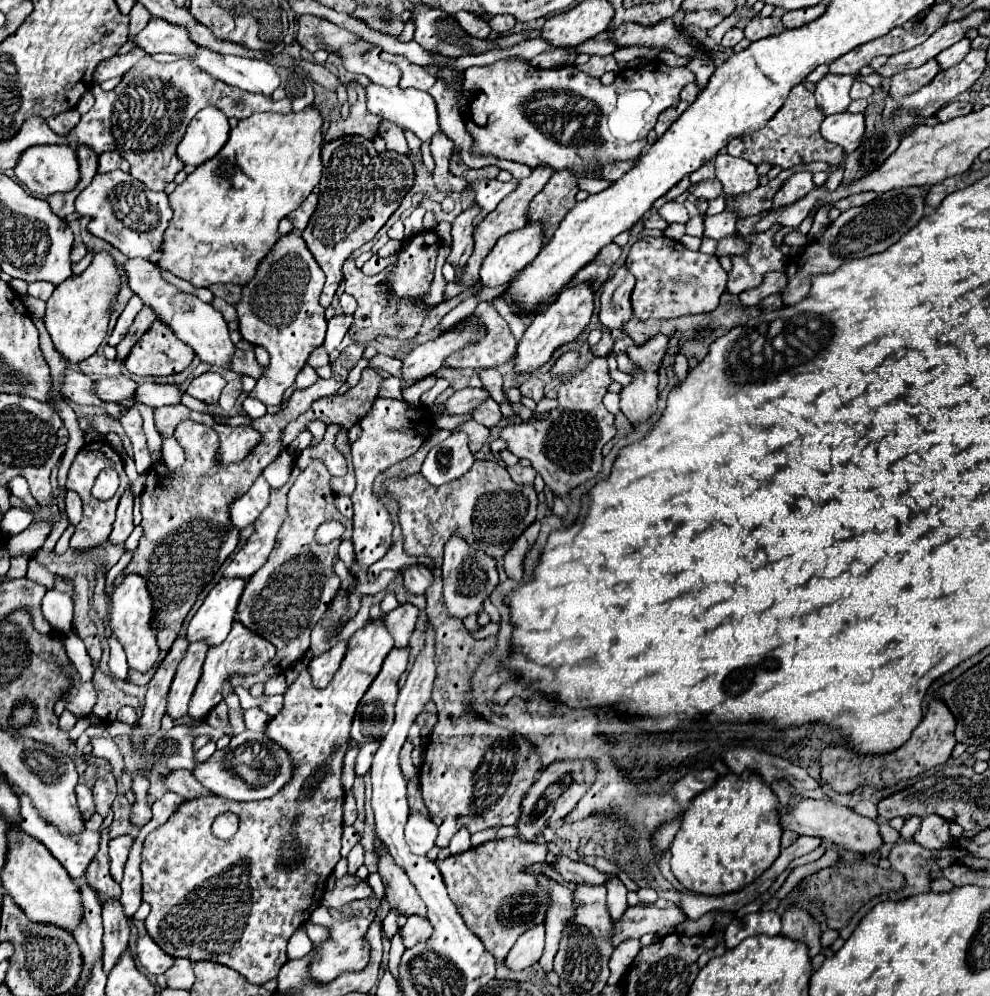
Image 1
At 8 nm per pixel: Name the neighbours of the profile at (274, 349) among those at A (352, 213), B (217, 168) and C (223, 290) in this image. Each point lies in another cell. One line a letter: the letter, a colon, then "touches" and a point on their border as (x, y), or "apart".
A: touches (319, 267)
B: touches (260, 262)
C: touches (240, 296)

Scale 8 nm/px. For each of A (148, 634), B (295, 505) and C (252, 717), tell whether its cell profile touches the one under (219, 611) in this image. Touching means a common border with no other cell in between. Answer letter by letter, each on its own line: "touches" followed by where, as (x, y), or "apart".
A: apart
B: touches (239, 600)
C: apart

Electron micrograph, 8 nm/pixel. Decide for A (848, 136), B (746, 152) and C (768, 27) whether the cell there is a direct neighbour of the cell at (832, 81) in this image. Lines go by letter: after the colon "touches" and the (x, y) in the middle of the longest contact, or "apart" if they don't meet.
A: touches (836, 113)
B: touches (818, 104)
C: apart

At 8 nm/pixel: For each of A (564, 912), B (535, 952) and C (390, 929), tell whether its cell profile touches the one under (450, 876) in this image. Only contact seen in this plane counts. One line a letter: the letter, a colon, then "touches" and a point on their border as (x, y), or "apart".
A: touches (549, 896)
B: touches (521, 935)
C: apart

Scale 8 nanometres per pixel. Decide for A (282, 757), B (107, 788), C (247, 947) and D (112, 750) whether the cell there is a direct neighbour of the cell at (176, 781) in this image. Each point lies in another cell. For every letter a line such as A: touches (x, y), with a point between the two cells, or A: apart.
A: touches (202, 783)
B: apart
C: touches (199, 797)
D: apart

